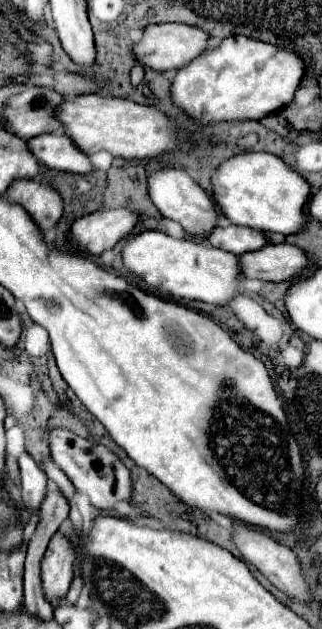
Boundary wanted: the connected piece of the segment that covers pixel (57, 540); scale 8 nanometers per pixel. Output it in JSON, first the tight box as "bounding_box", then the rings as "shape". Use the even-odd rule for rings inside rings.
{"bounding_box":[41,531,75,603],"shape":[[[57,531],[51,537],[45,557],[41,561],[41,581],[49,603],[55,603],[67,595],[69,583],[73,579],[73,563],[75,563],[73,543],[61,531]]]}

